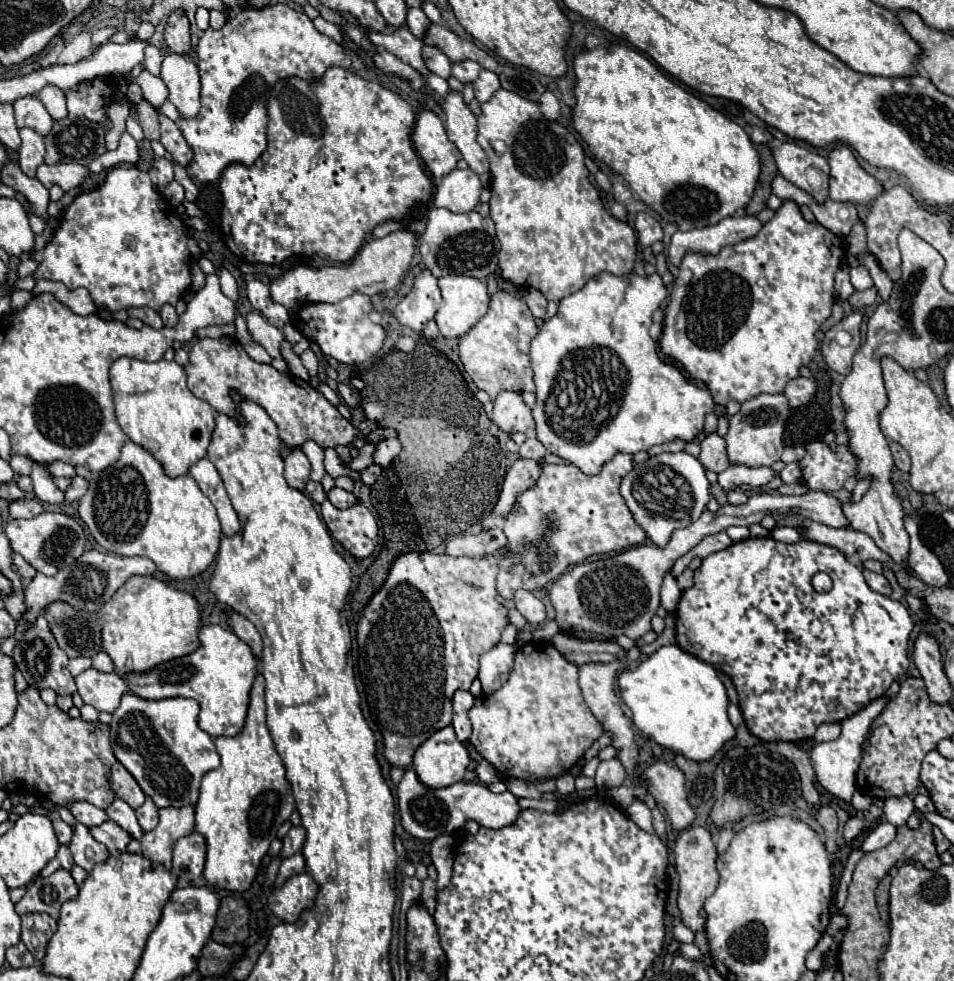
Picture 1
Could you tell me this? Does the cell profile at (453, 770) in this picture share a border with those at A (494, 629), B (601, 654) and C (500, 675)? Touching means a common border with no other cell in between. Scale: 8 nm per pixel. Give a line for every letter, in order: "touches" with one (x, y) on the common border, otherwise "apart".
A: touches (427, 739)
B: apart
C: apart

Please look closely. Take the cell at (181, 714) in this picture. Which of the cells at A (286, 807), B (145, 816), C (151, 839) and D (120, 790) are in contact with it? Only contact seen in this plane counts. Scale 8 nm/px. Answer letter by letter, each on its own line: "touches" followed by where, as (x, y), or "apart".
A: touches (209, 771)
B: touches (153, 801)
C: touches (177, 806)
D: touches (133, 777)

